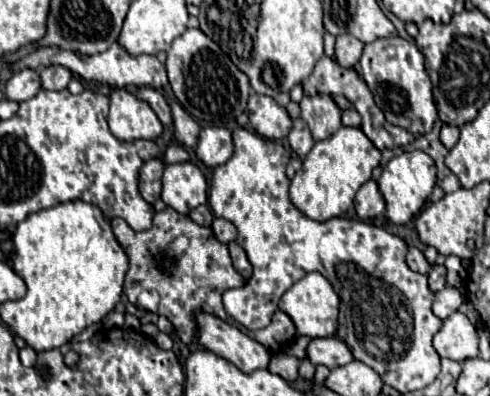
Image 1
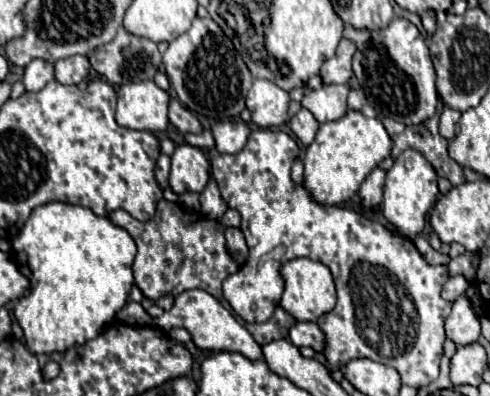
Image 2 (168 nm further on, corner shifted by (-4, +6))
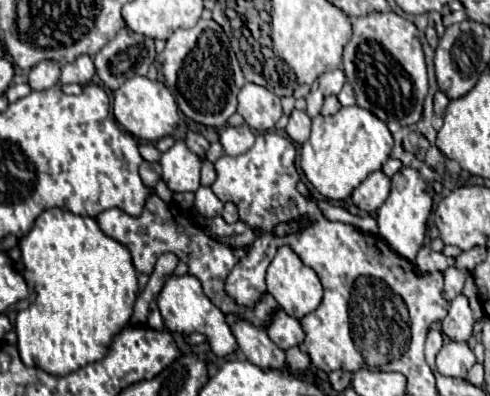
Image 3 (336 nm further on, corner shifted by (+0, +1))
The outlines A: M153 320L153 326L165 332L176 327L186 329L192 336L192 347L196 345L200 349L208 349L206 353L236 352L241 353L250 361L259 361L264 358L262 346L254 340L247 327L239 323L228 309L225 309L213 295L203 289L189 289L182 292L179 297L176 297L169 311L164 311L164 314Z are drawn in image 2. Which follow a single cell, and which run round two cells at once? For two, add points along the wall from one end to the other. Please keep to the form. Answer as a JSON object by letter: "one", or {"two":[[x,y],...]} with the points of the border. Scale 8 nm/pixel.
{"A":"one"}

